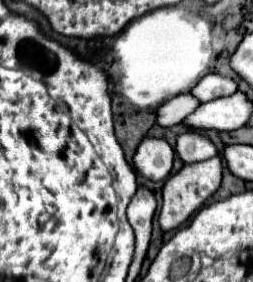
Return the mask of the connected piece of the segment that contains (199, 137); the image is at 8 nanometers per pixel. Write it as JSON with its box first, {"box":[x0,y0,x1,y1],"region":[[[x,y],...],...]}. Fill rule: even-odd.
{"box":[175,131,217,165],"region":[[[187,131],[187,133],[179,135],[175,151],[179,153],[183,163],[187,163],[187,165],[211,159],[217,155],[215,143],[201,131]]]}

